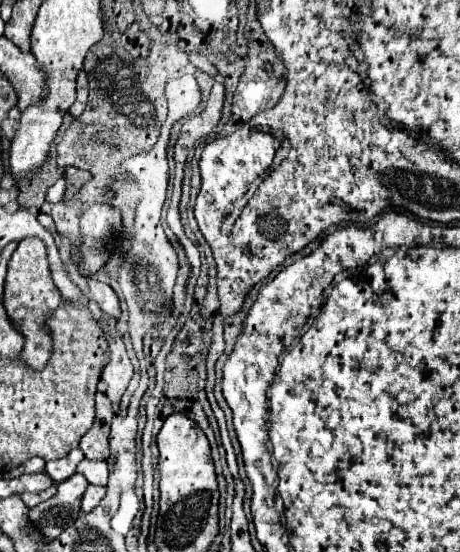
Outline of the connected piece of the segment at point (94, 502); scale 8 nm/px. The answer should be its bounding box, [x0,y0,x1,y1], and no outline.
[82,486,106,512]

